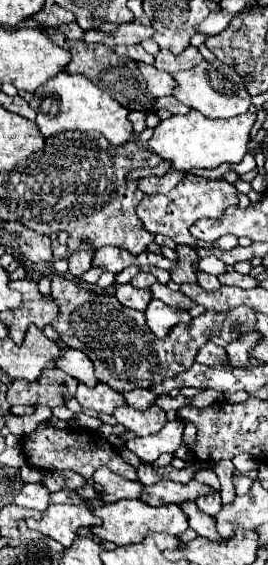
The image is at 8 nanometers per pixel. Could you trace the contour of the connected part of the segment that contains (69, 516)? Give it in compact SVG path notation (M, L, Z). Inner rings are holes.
M49 505L49 509L43 513L43 519L39 521L39 531L59 541L63 547L71 547L81 527L95 525L99 525L99 519L83 505Z

